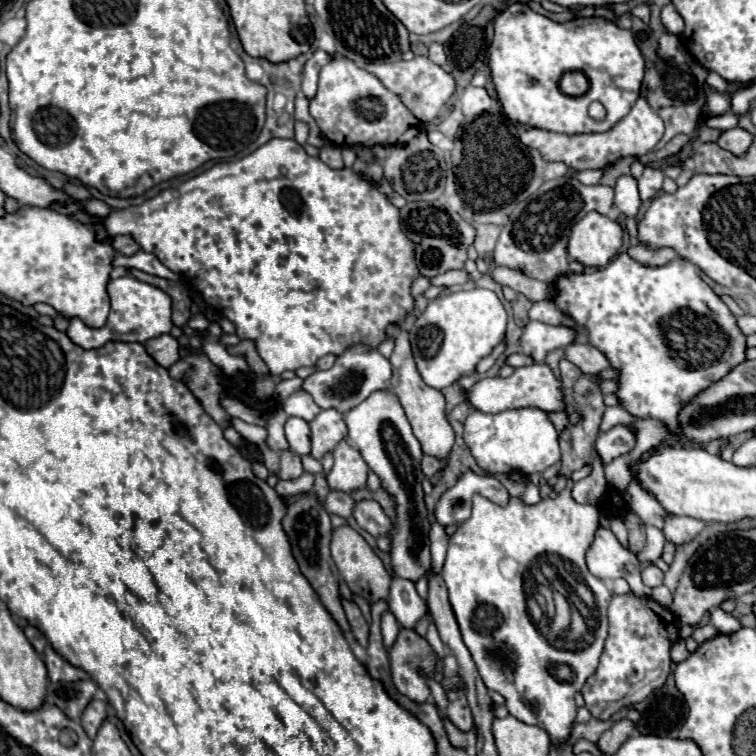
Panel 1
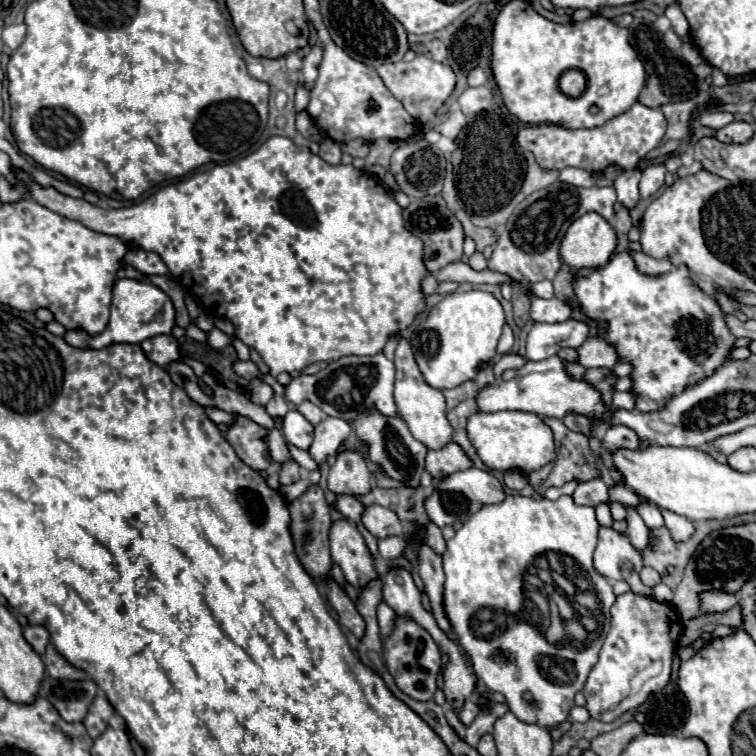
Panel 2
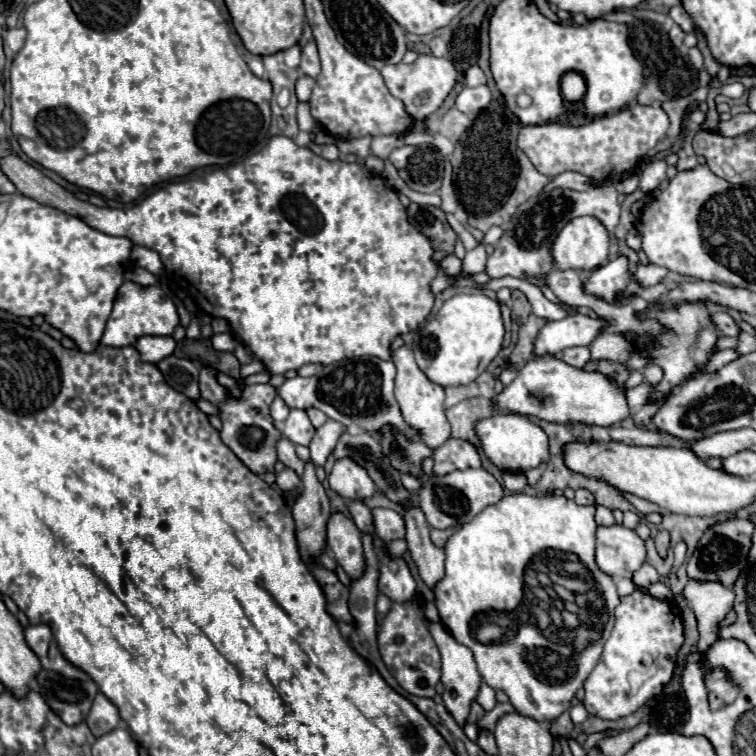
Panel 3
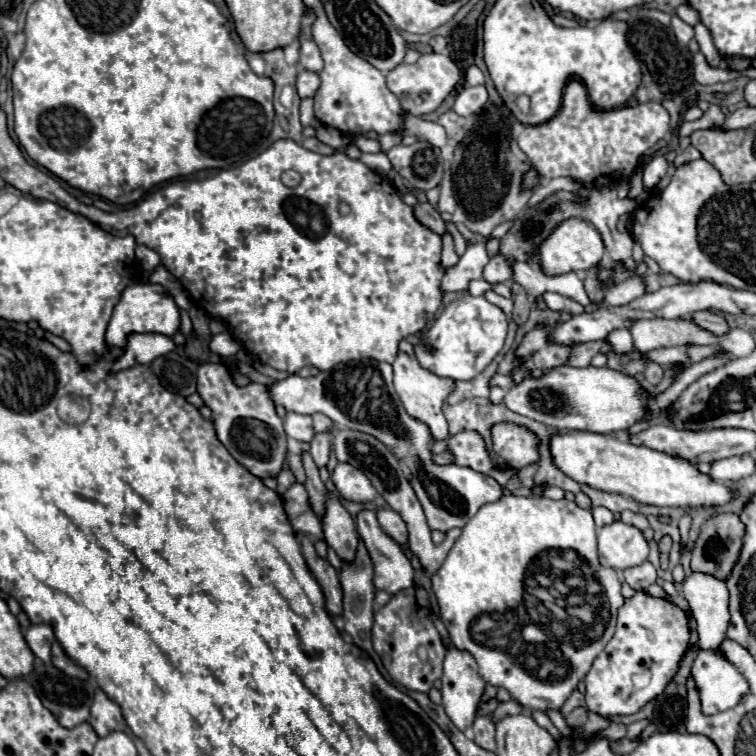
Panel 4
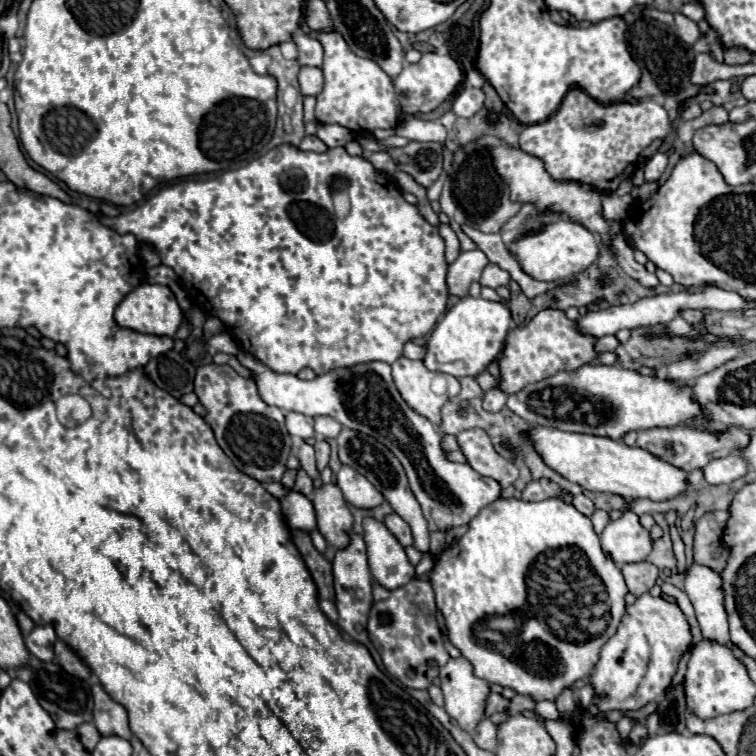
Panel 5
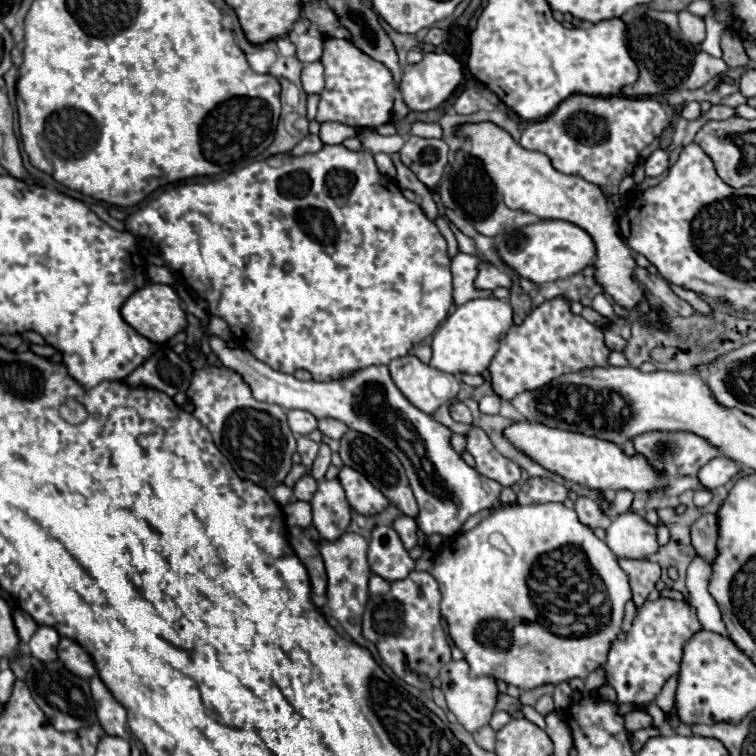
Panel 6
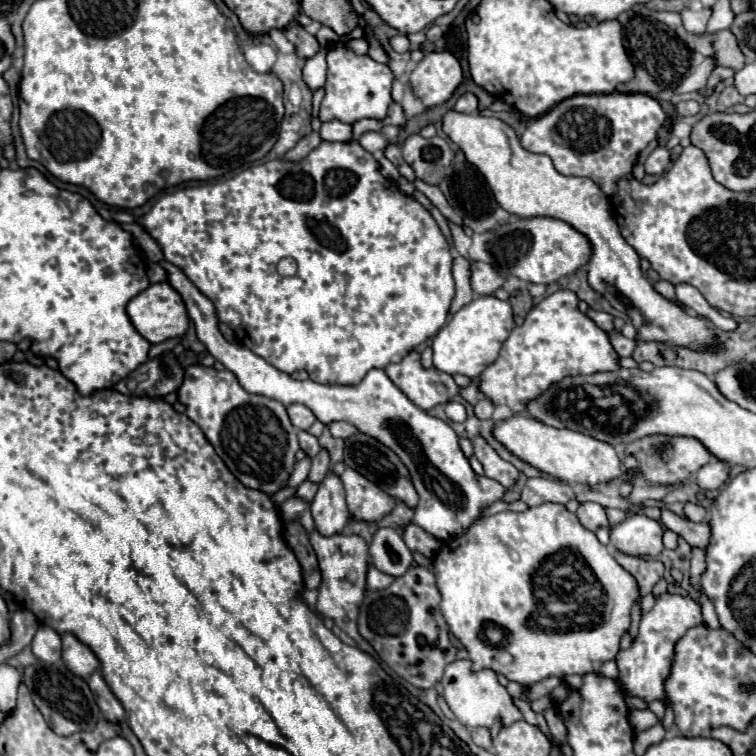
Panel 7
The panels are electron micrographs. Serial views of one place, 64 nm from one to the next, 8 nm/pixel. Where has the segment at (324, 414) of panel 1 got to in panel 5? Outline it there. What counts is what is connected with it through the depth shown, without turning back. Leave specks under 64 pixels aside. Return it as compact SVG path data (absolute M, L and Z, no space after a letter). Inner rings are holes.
M316 440L314 452L316 452L318 470L324 470L328 466L328 458L330 458L330 444L326 440Z

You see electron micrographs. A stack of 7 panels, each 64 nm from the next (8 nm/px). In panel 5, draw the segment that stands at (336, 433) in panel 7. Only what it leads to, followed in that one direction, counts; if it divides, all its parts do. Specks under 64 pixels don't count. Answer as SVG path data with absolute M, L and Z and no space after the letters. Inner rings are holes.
M316 416L314 418L314 430L318 438L336 438L340 432L340 424L336 424L336 420L332 420L330 416Z

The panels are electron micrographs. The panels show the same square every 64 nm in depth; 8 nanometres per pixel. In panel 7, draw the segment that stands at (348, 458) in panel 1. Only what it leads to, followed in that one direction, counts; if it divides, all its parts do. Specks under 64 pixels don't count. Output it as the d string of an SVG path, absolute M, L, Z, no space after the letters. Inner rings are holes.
M346 468L342 472L340 480L346 490L348 508L356 520L366 520L366 522L380 520L394 508L392 496L388 496L386 492L376 488L376 484L366 480L356 470Z

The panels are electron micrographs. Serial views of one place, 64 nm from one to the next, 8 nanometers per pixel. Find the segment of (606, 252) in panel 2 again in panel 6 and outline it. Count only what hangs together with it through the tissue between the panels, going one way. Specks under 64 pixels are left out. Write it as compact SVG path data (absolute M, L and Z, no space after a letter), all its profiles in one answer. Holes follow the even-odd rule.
M540 220L524 228L508 230L504 232L504 236L496 238L496 248L500 258L510 268L514 268L520 276L536 284L546 284L578 274L580 270L590 266L596 256L596 246L592 236L580 226L566 220Z

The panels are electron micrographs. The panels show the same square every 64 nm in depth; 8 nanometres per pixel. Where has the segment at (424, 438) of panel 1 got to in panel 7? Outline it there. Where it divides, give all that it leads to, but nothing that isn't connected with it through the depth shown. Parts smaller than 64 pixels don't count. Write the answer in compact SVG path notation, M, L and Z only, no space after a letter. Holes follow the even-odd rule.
M410 352L400 362L388 364L386 372L388 378L422 410L444 404L450 398L456 398L460 392L450 374L436 368L424 368L418 352Z

